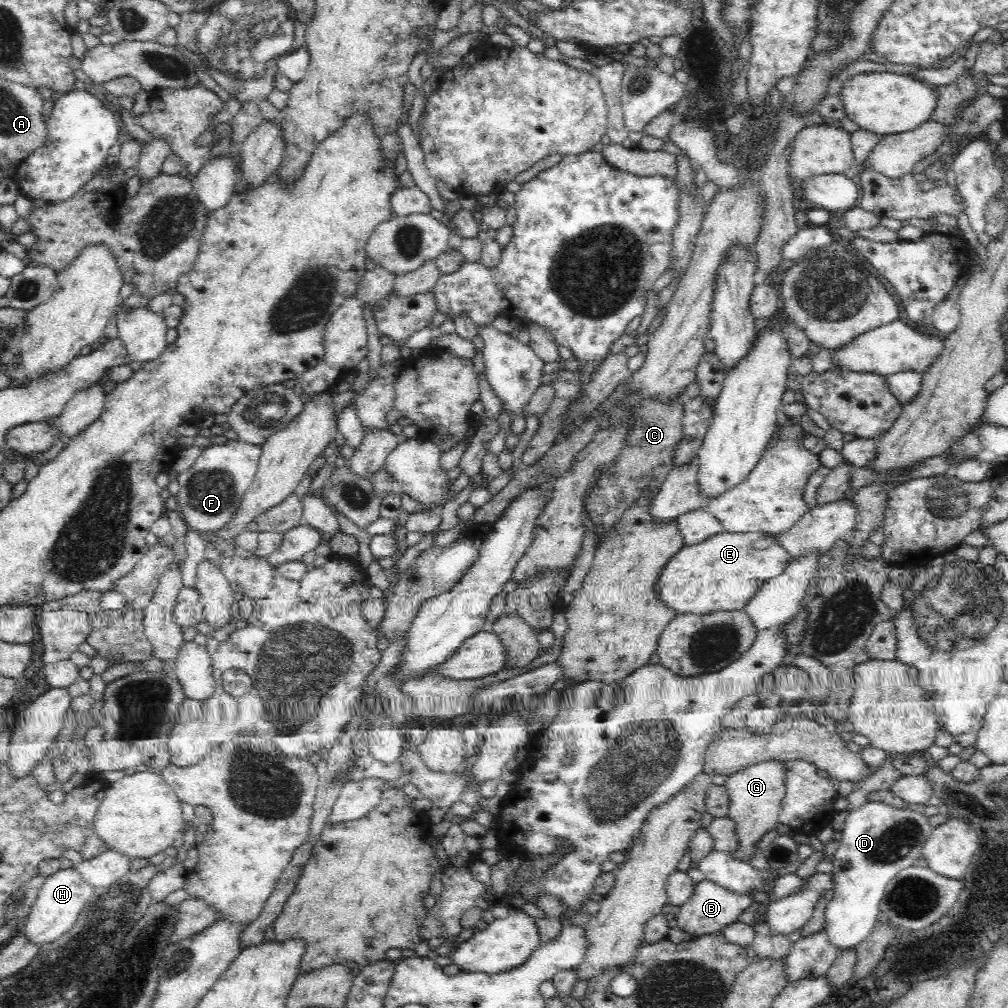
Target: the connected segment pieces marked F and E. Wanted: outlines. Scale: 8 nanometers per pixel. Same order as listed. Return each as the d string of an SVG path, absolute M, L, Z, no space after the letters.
M240 439L222 444L209 444L201 449L199 457L189 469L179 472L180 489L177 493L178 511L189 529L205 534L223 527L240 505L241 497L250 488L257 473L261 445L245 443Z
M722 531L720 534L710 536L710 538L707 538L702 542L693 545L684 545L684 548L681 548L680 552L676 553L676 556L672 556L672 558L668 561L668 564L664 566L664 570L662 570L660 574L660 580L657 581L657 598L660 599L666 607L672 608L676 615L711 615L714 612L730 612L744 609L750 598L752 598L754 594L758 594L758 590L762 588L764 582L774 578L775 576L780 576L780 574L784 572L784 569L792 562L792 559L793 558L792 555L790 555L790 552L786 550L784 545L778 543L776 536L767 535L764 533L731 533Z

